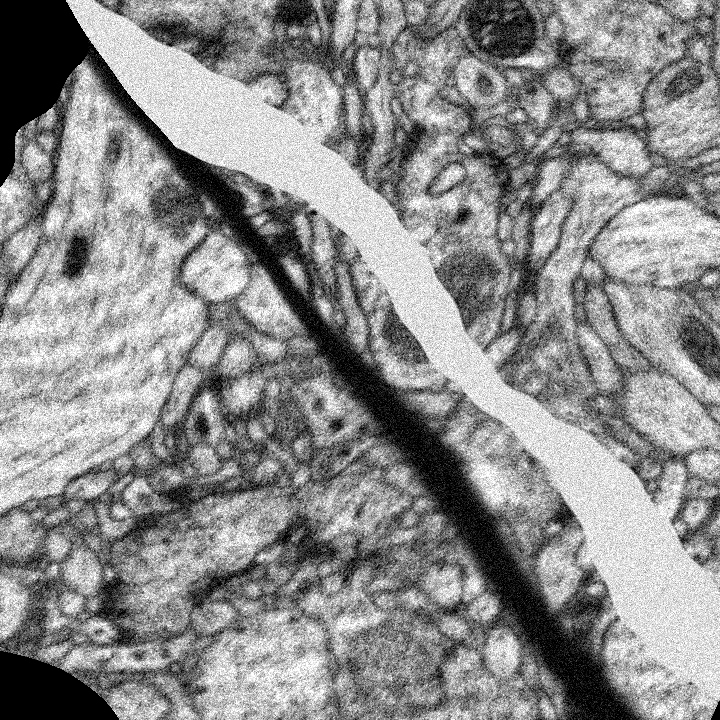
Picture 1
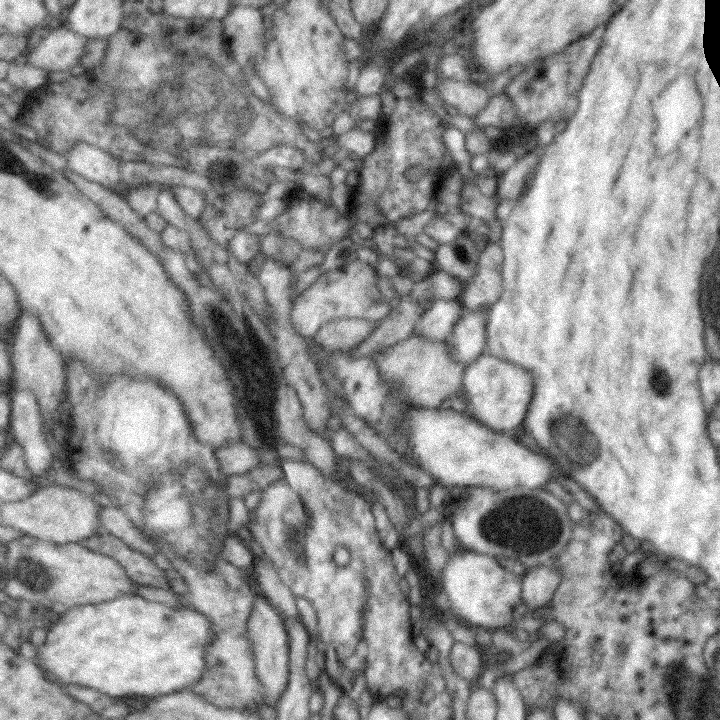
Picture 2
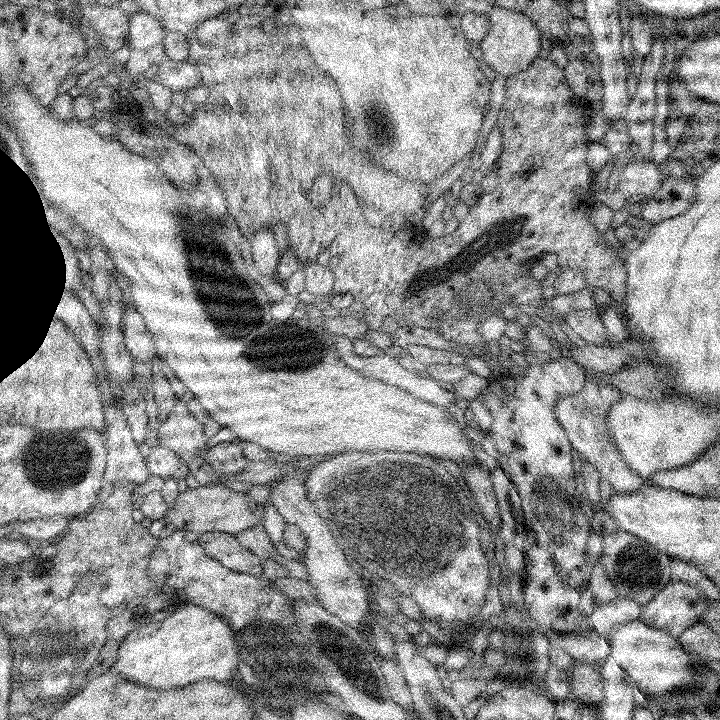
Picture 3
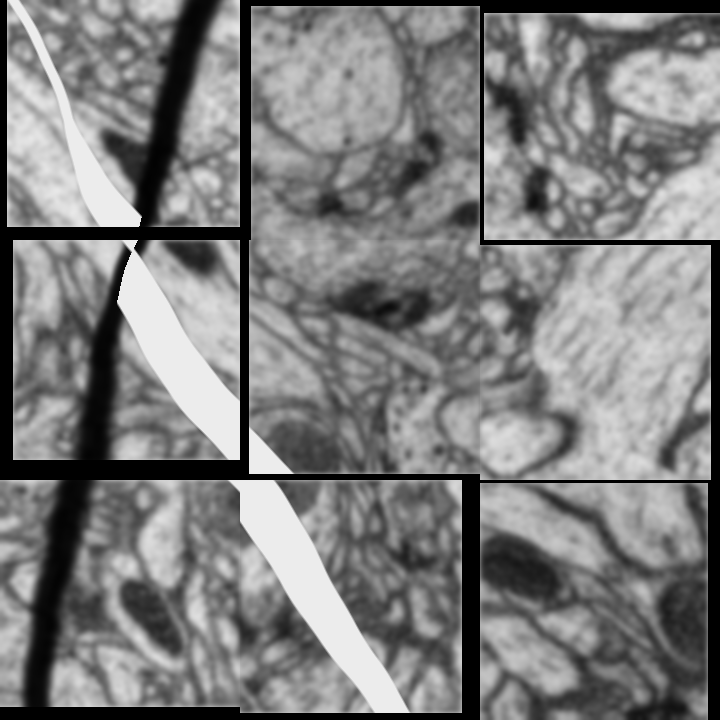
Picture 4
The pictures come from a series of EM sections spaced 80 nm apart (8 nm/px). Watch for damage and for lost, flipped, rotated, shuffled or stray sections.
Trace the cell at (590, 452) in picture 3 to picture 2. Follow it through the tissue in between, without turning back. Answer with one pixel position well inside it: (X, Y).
(427, 373)

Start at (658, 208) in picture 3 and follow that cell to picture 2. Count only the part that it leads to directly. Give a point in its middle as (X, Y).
(514, 180)

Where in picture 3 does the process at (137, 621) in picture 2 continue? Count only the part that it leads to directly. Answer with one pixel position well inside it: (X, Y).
(189, 645)

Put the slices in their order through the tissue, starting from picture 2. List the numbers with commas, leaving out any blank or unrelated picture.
2, 1, 4, 3

